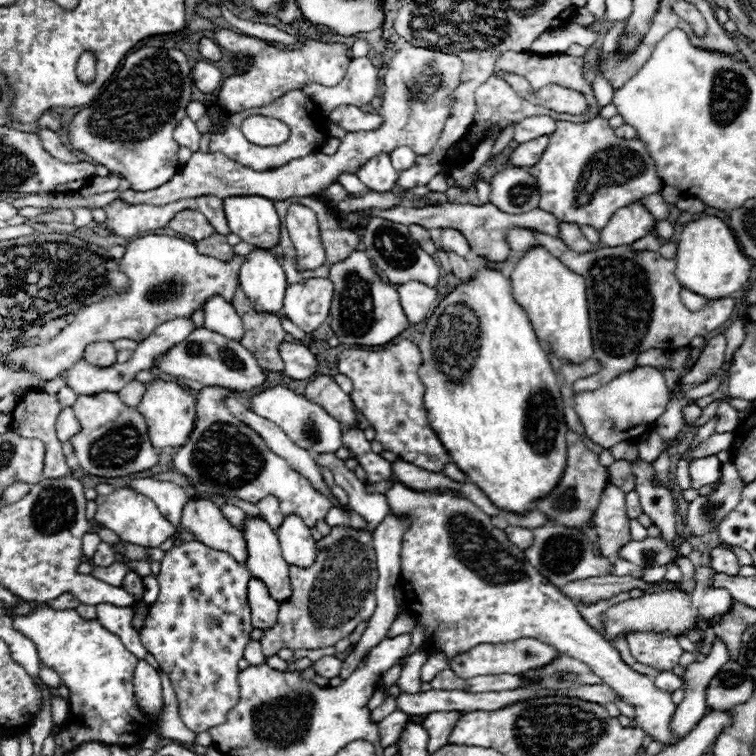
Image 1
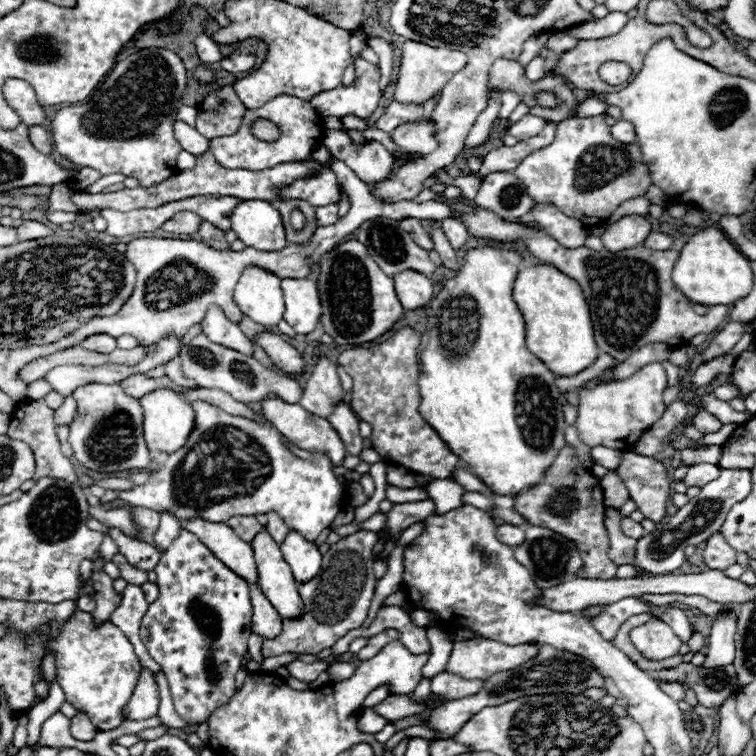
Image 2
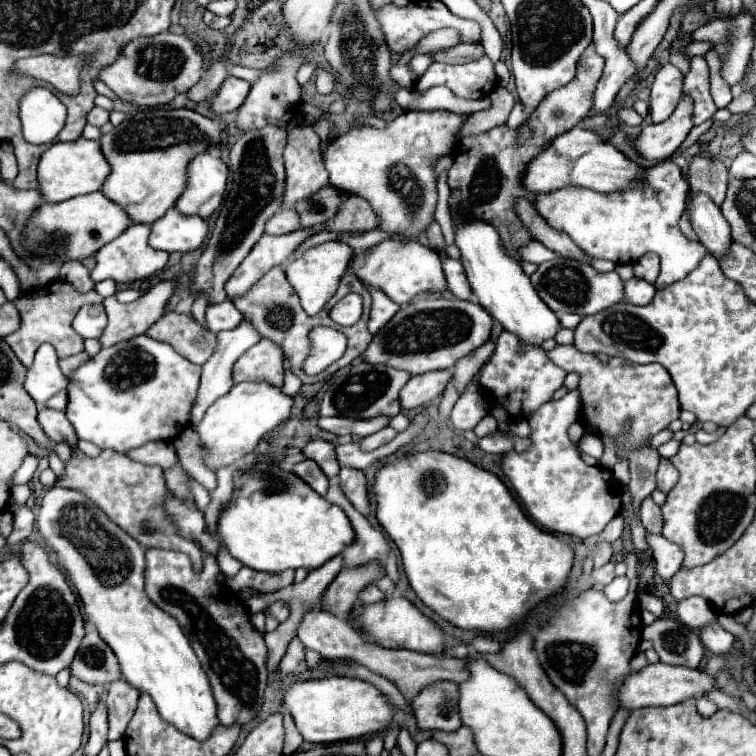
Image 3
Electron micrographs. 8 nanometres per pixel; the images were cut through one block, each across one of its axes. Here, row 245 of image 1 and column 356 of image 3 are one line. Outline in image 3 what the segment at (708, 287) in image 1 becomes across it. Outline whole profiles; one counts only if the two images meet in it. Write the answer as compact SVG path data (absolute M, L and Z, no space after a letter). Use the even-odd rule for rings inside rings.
M326 676L294 682L284 694L284 706L294 718L302 738L312 744L332 744L380 734L392 720L392 706L376 686L346 676Z

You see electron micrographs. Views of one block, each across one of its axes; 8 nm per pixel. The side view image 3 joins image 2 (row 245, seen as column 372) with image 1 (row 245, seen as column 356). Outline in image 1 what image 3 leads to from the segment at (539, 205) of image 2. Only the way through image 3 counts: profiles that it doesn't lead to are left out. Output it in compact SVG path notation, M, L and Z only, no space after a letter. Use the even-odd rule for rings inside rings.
M558 222L558 228L560 228L560 236L558 236L558 238L560 238L570 250L574 250L574 252L588 252L588 250L598 248L598 246L590 244L590 242L584 238L584 234L582 234L582 230L580 230L578 224Z

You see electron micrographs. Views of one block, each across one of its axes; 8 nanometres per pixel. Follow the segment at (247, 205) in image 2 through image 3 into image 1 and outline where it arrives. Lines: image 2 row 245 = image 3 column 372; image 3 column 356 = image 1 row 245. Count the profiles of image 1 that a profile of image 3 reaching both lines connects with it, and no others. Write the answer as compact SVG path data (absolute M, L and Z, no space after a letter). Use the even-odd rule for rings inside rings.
M264 196L224 198L224 212L230 232L244 242L270 250L280 242L280 220L272 200Z

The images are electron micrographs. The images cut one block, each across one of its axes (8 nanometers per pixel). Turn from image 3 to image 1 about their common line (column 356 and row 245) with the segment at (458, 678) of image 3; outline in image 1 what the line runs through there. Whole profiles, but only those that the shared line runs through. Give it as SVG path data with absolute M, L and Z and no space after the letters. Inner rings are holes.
M648 234L642 240L636 240L636 244L632 248L634 250L660 250L660 246L662 246L662 240L658 236Z

